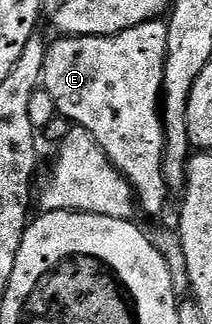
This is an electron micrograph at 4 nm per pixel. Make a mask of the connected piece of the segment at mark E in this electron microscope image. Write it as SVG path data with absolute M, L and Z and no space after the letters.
M162 19L150 20L141 26L133 26L129 30L119 32L115 36L69 36L59 38L55 45L48 47L45 54L45 66L43 67L43 78L41 81L42 91L49 94L55 103L55 111L58 115L70 120L76 128L83 128L101 146L101 150L109 158L109 162L116 168L122 176L127 177L131 184L131 189L135 191L135 199L138 207L143 208L149 215L155 216L167 204L169 189L163 177L163 147L165 138L163 137L163 118L161 115L161 93L163 91L163 71L165 70L167 42L167 24Z

